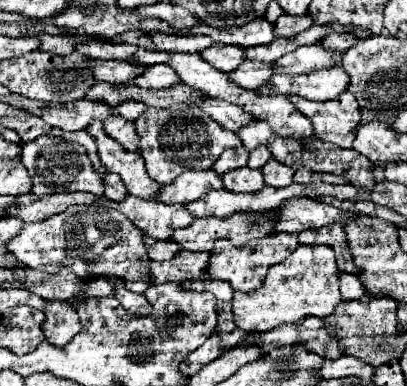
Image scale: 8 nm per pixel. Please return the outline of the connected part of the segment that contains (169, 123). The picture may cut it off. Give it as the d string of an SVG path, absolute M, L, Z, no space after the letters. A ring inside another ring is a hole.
M194 104L146 108L134 124L140 138L140 154L146 162L146 170L162 186L172 184L186 170L210 168L226 148L236 148L242 144L234 132L226 132L226 128L210 120L198 106L194 108Z

